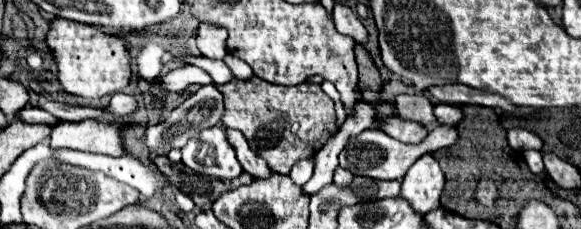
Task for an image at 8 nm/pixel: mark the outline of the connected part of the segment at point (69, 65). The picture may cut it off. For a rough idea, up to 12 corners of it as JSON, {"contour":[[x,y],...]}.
{"contour":[[55,18],[47,46],[65,92],[101,98],[129,78],[127,46]]}

